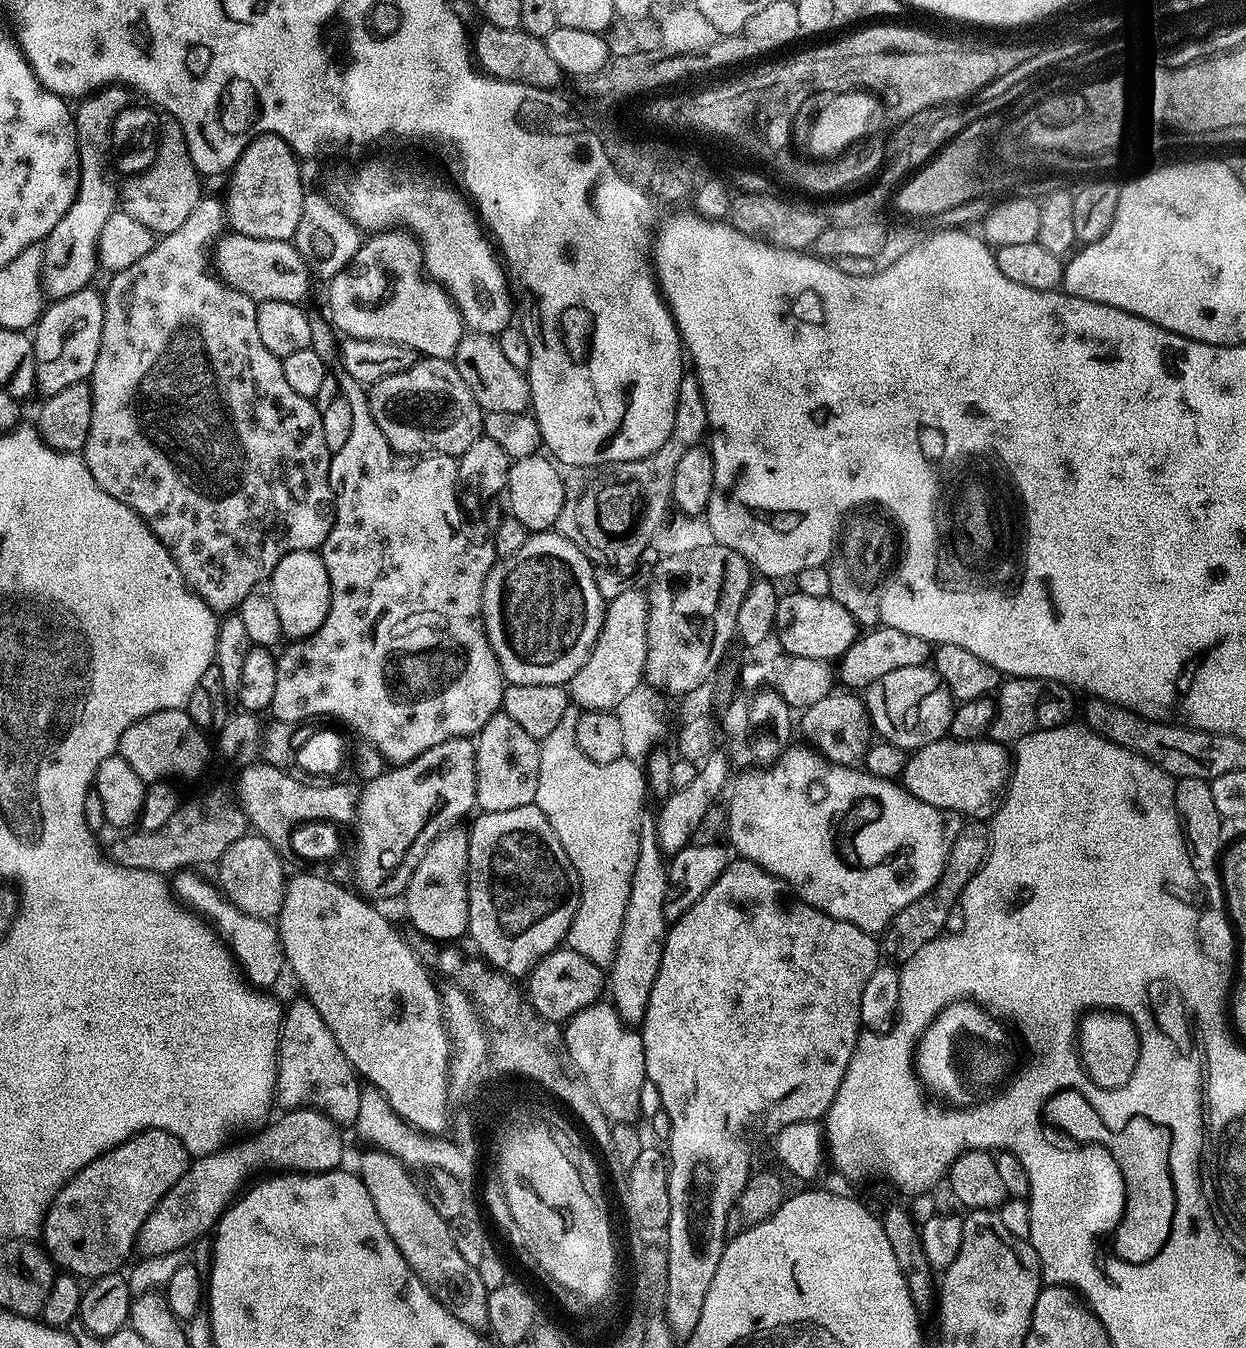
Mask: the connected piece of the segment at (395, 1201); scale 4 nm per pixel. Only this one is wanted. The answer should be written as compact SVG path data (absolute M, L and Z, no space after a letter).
M376 1146L360 1156L360 1181L374 1202L374 1210L378 1210L378 1218L382 1218L382 1226L386 1226L386 1234L390 1234L394 1246L398 1246L408 1267L431 1290L434 1299L446 1306L446 1310L474 1329L487 1329L488 1288L482 1286L475 1264L466 1262L466 1258L458 1254L449 1221L440 1217L428 1200L427 1191L416 1185L411 1174L407 1164L394 1154L385 1152L383 1147Z

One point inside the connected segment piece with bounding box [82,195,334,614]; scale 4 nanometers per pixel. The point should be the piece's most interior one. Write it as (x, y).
(194, 426)

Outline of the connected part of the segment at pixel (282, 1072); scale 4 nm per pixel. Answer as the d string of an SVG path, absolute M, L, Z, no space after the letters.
M299 998L292 1005L285 1007L282 1012L282 1019L280 1021L280 1051L276 1058L276 1091L274 1093L274 1100L277 1105L281 1104L281 1109L291 1110L294 1108L303 1108L311 1106L319 1108L320 1111L327 1113L332 1120L341 1126L355 1125L358 1118L358 1106L360 1105L360 1093L362 1091L362 1080L356 1071L356 1067L351 1064L346 1058L346 1054L342 1054L342 1046L338 1046L338 1042L334 1038L334 1034L330 1034L330 1026L326 1026L326 1022L322 1022L322 1014L318 1014L316 1007L308 1001L307 998Z

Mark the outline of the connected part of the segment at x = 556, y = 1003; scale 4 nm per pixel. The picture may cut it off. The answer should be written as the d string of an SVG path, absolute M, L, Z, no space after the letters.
M561 946L539 960L526 977L526 999L540 1018L547 1021L563 1021L573 1012L588 1008L601 999L600 991L606 988L606 976L599 965L578 954L574 949Z

